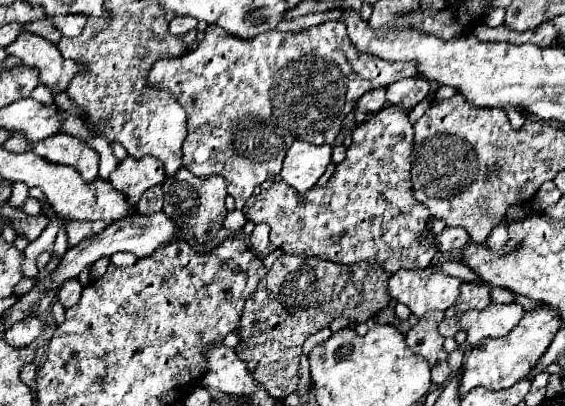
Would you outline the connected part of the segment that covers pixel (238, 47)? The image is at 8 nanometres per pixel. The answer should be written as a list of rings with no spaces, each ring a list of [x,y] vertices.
[[[326,21],[298,33],[268,31],[254,37],[254,41],[240,41],[222,27],[212,25],[190,55],[158,59],[148,73],[148,85],[168,89],[186,109],[188,137],[184,157],[188,171],[196,177],[222,175],[228,183],[228,193],[236,199],[236,207],[242,209],[256,187],[280,173],[282,159],[296,139],[306,139],[312,145],[332,145],[342,129],[342,121],[364,93],[414,75],[416,65],[390,63],[356,53],[344,25],[338,21]]]

